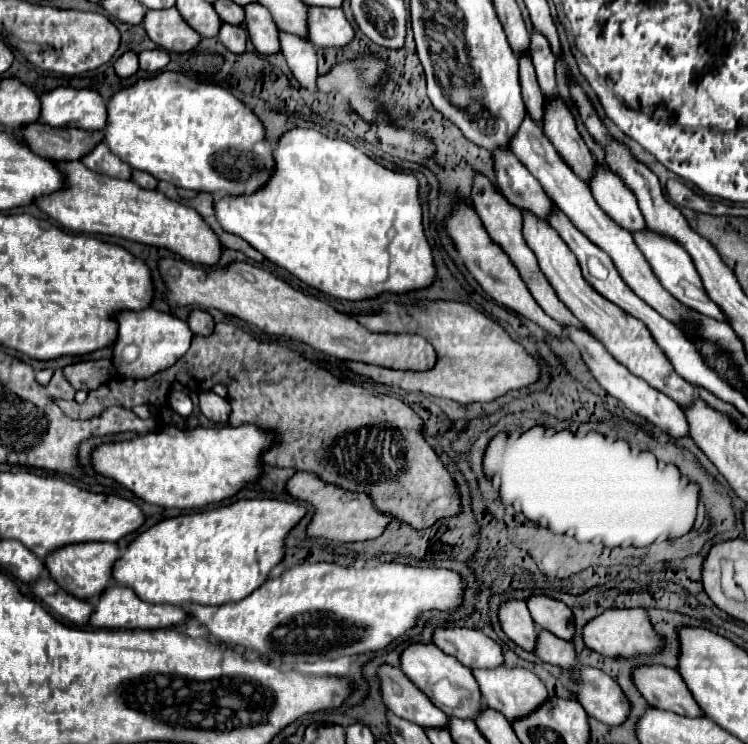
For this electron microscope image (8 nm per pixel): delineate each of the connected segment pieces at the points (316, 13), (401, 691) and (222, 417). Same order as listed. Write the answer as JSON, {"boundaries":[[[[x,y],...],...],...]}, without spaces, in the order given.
{"boundaries":[[[[308,8],[308,32],[316,48],[342,48],[354,40],[354,28],[340,8]]],[[[382,666],[378,672],[382,698],[392,714],[422,728],[448,728],[448,716],[436,708],[398,668]]],[[[202,392],[200,394],[200,410],[208,420],[226,424],[231,413],[231,406],[228,404],[228,400],[216,396],[214,392]]]]}

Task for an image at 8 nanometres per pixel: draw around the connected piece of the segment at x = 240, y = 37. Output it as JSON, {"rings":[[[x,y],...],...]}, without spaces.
{"rings":[[[222,24],[220,34],[218,34],[220,42],[234,54],[244,54],[246,52],[246,30],[244,26],[232,26],[232,24]]]}

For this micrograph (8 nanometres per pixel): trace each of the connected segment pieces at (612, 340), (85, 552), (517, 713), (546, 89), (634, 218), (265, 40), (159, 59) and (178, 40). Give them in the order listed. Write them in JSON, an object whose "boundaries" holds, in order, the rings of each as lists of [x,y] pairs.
{"boundaries":[[[[524,212],[522,216],[524,216],[524,240],[528,242],[530,250],[536,254],[540,270],[548,276],[548,282],[552,284],[552,288],[556,290],[560,300],[572,310],[572,314],[578,320],[582,320],[582,324],[588,328],[588,332],[596,340],[600,340],[604,344],[604,348],[620,364],[624,364],[634,376],[646,380],[656,390],[670,396],[676,404],[684,404],[684,406],[692,404],[698,398],[696,388],[692,388],[682,376],[676,376],[672,364],[668,364],[668,358],[664,356],[664,352],[660,352],[660,348],[654,342],[648,328],[644,328],[644,324],[640,324],[640,320],[636,320],[634,316],[628,316],[622,308],[616,308],[616,304],[604,300],[604,296],[600,296],[598,292],[592,290],[592,286],[582,278],[580,266],[576,264],[576,256],[572,256],[570,248],[566,248],[564,240],[560,240],[558,232],[548,222],[542,222],[536,216],[528,216],[528,212]]],[[[92,542],[92,544],[70,544],[66,548],[56,550],[46,558],[46,568],[50,576],[72,596],[92,600],[92,596],[100,596],[104,588],[112,582],[114,560],[120,558],[118,544],[112,542]]],[[[494,668],[494,670],[472,670],[482,696],[484,696],[484,704],[490,708],[496,708],[496,712],[502,712],[506,716],[506,720],[512,724],[512,720],[520,720],[520,716],[528,716],[528,712],[532,712],[532,708],[538,708],[540,704],[544,704],[544,700],[548,700],[548,692],[546,686],[540,682],[540,678],[524,668]]],[[[534,32],[532,36],[532,64],[536,68],[536,78],[538,78],[538,86],[544,94],[546,100],[556,98],[556,80],[554,80],[554,64],[556,58],[548,46],[548,40]]],[[[608,166],[596,168],[590,190],[594,194],[596,204],[624,230],[634,234],[646,228],[636,196],[632,194],[632,190],[628,190],[628,186],[614,172],[610,172]]],[[[248,4],[246,10],[246,28],[254,48],[260,54],[278,54],[280,52],[280,38],[276,22],[272,20],[270,12],[262,4]]],[[[160,48],[144,50],[144,52],[140,52],[138,58],[140,58],[140,68],[146,70],[146,72],[158,72],[170,62],[168,54],[164,50],[160,50]]],[[[176,8],[148,10],[144,30],[148,32],[150,40],[166,52],[192,52],[202,42],[202,36],[184,22]]]]}

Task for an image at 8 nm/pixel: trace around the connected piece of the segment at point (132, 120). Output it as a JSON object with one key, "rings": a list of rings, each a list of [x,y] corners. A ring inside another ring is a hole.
{"rings":[[[160,72],[154,78],[140,80],[114,94],[108,102],[108,126],[104,128],[104,134],[104,142],[110,150],[132,168],[194,192],[222,192],[226,196],[258,192],[262,184],[268,184],[276,164],[274,150],[266,138],[266,128],[246,104],[218,84],[202,84],[178,72]]]}

